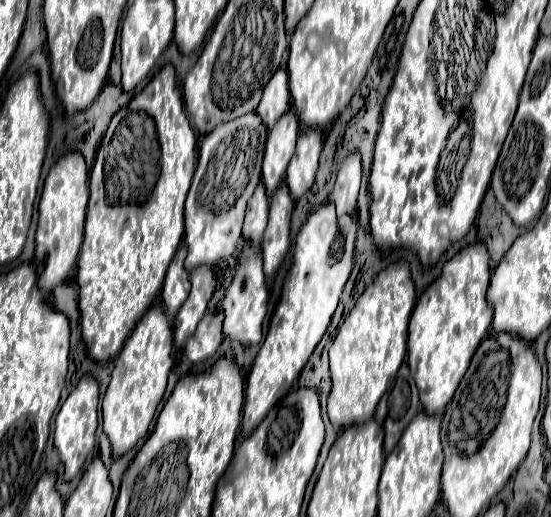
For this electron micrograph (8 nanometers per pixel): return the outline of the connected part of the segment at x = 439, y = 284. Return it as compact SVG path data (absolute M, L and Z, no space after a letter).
M474 243L458 251L442 269L442 275L420 295L416 309L410 319L410 337L407 343L407 363L410 365L410 373L418 385L420 391L420 403L424 405L426 413L436 415L444 413L448 401L454 397L454 391L458 389L470 359L480 345L480 341L488 335L490 323L492 323L492 309L486 301L486 289L490 285L490 257L484 243Z

